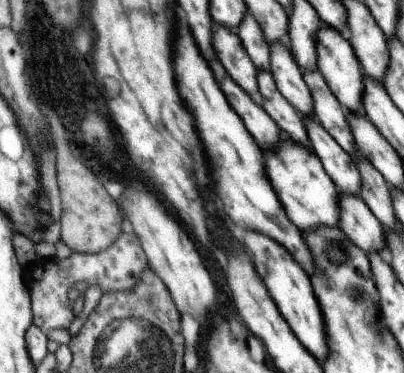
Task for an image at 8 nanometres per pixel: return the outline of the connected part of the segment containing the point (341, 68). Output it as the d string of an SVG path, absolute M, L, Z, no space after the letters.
M321 25L316 34L317 42L317 66L316 69L322 74L329 90L342 104L346 112L363 113L360 106L362 85L361 64L354 54L353 47L347 36L342 36L333 27Z

